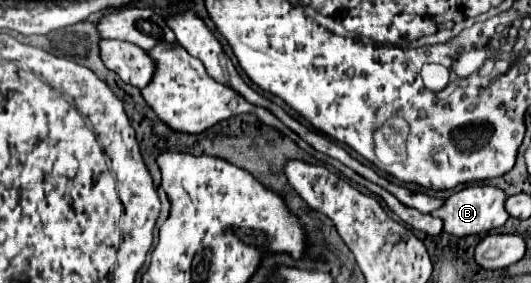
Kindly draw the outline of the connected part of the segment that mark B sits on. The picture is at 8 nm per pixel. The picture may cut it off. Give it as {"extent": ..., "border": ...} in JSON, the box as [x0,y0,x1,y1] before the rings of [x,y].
{"extent":[433,186,509,236],"border":[[[467,186],[453,196],[445,200],[441,208],[437,208],[433,214],[439,216],[445,222],[445,232],[453,236],[471,236],[479,232],[489,232],[493,228],[499,228],[507,222],[509,214],[505,210],[505,192],[495,186]]]}

